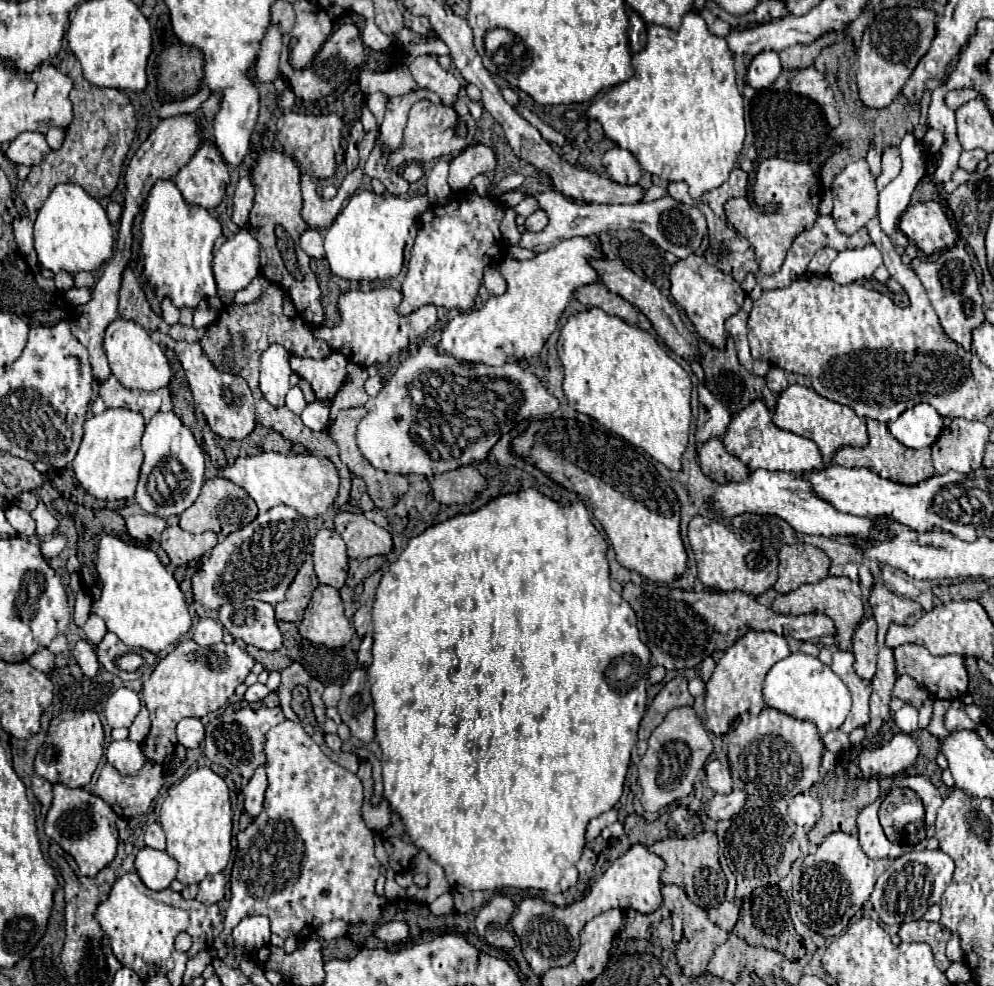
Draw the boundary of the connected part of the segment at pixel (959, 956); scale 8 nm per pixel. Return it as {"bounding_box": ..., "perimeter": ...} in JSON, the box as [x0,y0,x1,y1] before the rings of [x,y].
{"bounding_box":[946,936,965,962],"perimeter":[[[952,936],[948,940],[946,945],[946,955],[951,962],[957,962],[964,960],[965,956],[960,946],[960,938],[958,936]]]}

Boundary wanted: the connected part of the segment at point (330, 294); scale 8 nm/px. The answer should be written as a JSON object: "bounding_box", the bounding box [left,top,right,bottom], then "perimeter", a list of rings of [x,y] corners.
{"bounding_box":[310,260,350,326],"perimeter":[[[312,260],[310,262],[312,272],[318,278],[320,290],[322,290],[322,306],[324,306],[324,326],[336,326],[340,322],[340,314],[338,314],[338,296],[342,292],[346,292],[346,286],[350,286],[350,282],[338,278],[336,274],[332,274],[328,262],[322,260]]]}

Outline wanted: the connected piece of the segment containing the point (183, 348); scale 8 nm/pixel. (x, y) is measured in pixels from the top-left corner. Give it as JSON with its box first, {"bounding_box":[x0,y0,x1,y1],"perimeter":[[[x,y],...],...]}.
{"bounding_box":[152,330,256,440],"perimeter":[[[154,330],[152,338],[158,344],[162,344],[162,346],[174,348],[174,352],[180,358],[182,368],[186,372],[186,378],[189,388],[192,390],[194,402],[196,402],[198,410],[206,416],[208,426],[218,436],[242,440],[242,438],[246,438],[254,430],[254,426],[256,426],[256,422],[254,422],[254,398],[252,398],[250,388],[244,382],[244,378],[216,370],[212,366],[212,362],[206,358],[206,354],[202,352],[202,348],[200,348],[198,342],[192,342],[192,344],[190,342],[174,342],[168,334],[164,334],[160,330]]]}

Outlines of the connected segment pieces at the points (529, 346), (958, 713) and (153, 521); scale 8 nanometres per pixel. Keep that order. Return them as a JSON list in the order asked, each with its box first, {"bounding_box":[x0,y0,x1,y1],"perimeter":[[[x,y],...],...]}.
[{"bounding_box":[438,236,604,366],"perimeter":[[[574,236],[558,242],[532,260],[506,260],[502,264],[502,274],[508,282],[508,290],[502,296],[490,296],[482,308],[462,312],[448,322],[438,348],[464,362],[484,362],[490,366],[504,364],[508,356],[524,360],[540,354],[546,340],[556,330],[572,292],[578,286],[598,282],[598,272],[590,266],[590,260],[600,260],[604,256],[600,242]]]},{"bounding_box":[944,708,978,730],"perimeter":[[[948,708],[944,716],[944,726],[946,730],[956,730],[956,728],[966,728],[966,730],[976,730],[978,724],[966,716],[962,708]]]},{"bounding_box":[126,514,166,542],"perimeter":[[[136,514],[126,518],[126,530],[134,540],[140,542],[158,542],[160,534],[166,526],[164,518],[156,518],[152,514]]]}]

